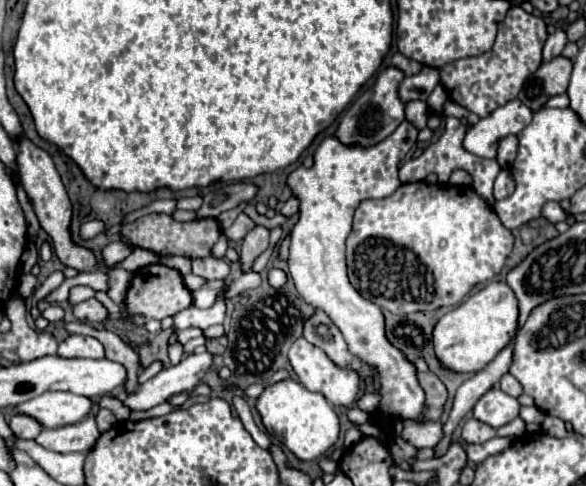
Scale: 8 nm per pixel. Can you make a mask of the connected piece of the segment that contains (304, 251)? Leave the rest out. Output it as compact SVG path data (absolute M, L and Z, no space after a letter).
M409 121L399 127L375 147L345 145L335 135L321 141L315 151L313 167L297 167L287 177L287 185L299 199L299 221L291 231L289 273L297 287L297 293L315 309L321 309L343 333L349 351L363 363L373 365L381 379L381 403L387 415L399 419L417 419L423 411L423 389L415 379L415 367L405 355L391 347L385 337L385 323L381 309L363 299L347 279L345 267L345 239L351 233L353 213L365 199L385 199L399 185L399 163L417 143L417 127Z

